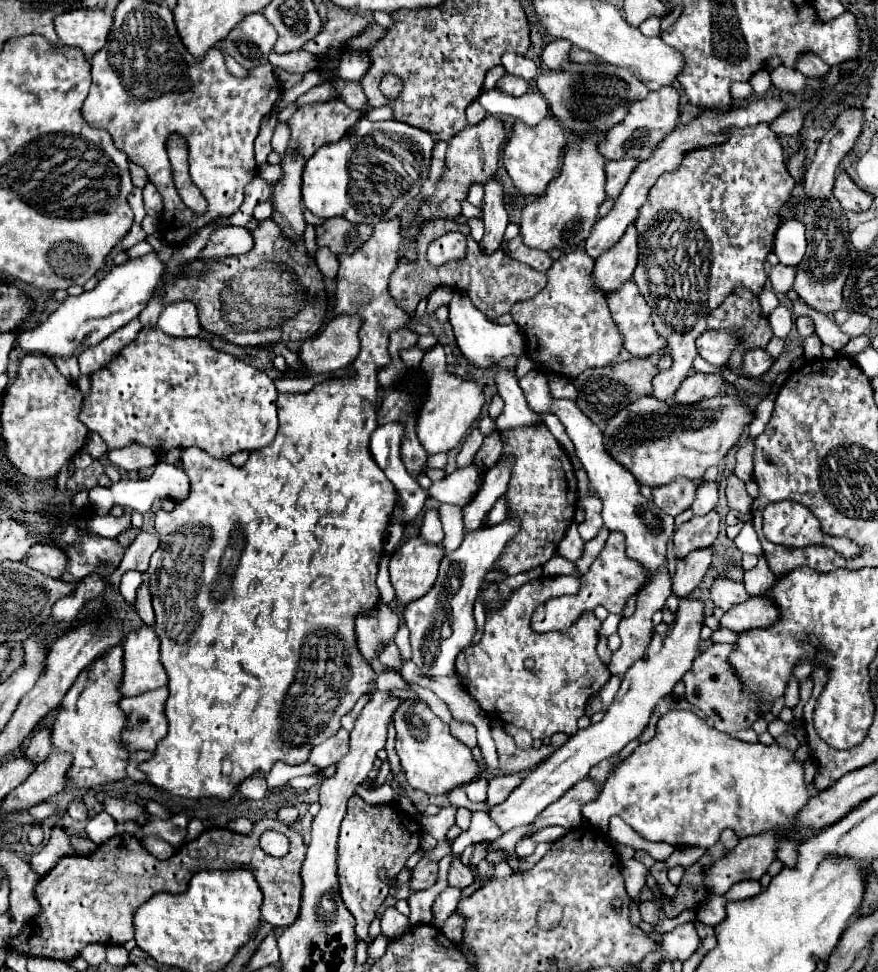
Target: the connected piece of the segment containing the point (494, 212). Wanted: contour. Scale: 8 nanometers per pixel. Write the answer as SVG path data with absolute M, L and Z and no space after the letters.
M497 176L489 178L485 184L485 198L483 198L483 222L485 222L485 236L479 242L483 246L483 252L495 252L501 244L503 232L509 224L507 208L505 208L505 192L503 184Z

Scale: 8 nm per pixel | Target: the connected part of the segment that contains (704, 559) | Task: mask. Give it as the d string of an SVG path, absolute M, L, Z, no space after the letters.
M701 548L699 552L691 552L685 558L677 558L677 572L673 576L673 592L683 598L689 596L703 580L709 564L711 564L713 548Z

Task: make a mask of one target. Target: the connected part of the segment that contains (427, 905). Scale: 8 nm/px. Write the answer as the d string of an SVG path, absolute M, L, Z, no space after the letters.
M447 856L439 862L439 876L437 876L437 882L433 884L433 888L429 888L425 892L415 892L407 900L409 908L411 908L411 914L409 914L411 924L431 924L431 906L433 906L435 898L449 886L449 882L447 882L449 862L451 860Z

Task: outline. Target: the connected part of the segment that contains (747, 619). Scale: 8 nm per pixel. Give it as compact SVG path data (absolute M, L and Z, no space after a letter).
M749 596L745 602L735 604L721 618L721 628L743 632L749 628L767 628L779 618L779 610L763 596Z

